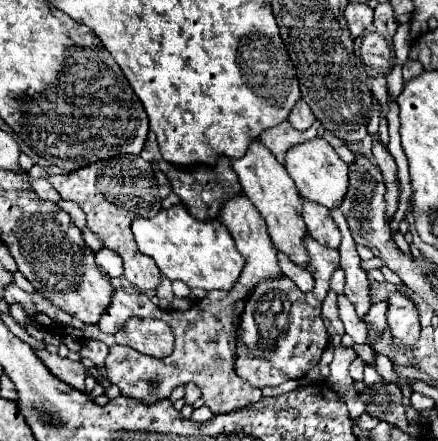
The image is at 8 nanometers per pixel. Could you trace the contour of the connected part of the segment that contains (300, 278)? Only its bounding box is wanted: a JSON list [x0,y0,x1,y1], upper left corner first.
[278,252,314,292]

